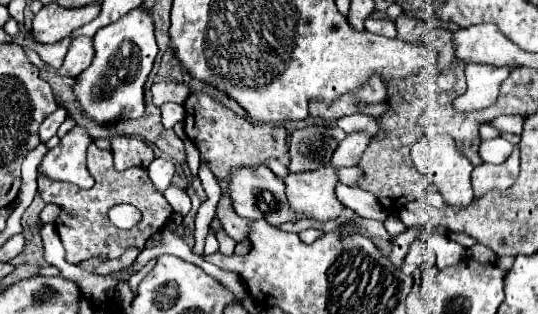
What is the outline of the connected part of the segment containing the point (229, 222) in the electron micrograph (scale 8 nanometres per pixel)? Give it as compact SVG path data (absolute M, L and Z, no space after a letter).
M222 196L220 198L220 222L222 222L226 234L232 236L236 242L246 240L250 220L236 216L236 212L232 210L232 204L230 204L230 198L228 196Z

